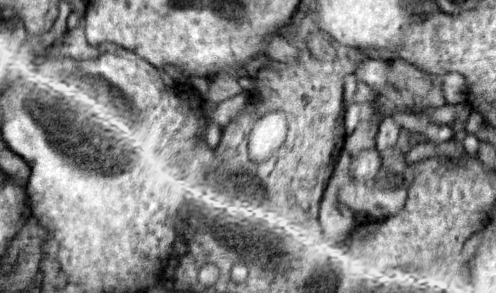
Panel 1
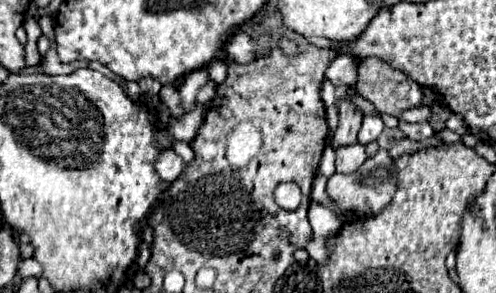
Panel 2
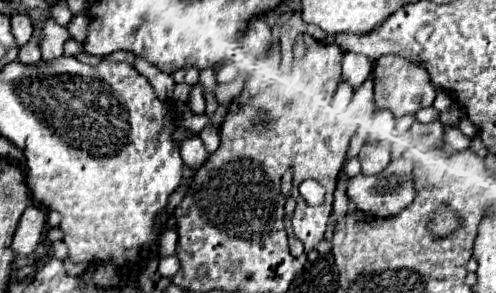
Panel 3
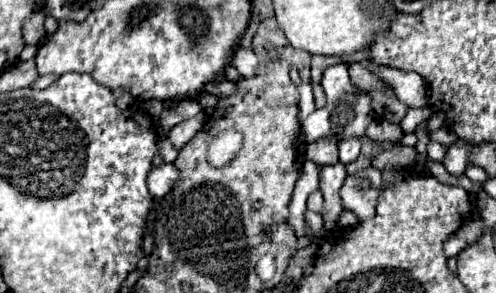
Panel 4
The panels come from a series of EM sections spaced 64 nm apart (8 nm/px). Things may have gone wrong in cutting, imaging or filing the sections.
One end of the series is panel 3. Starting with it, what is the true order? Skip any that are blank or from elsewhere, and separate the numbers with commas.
3, 2, 1, 4

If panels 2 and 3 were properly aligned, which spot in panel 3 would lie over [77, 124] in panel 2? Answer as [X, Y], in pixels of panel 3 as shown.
[104, 117]

